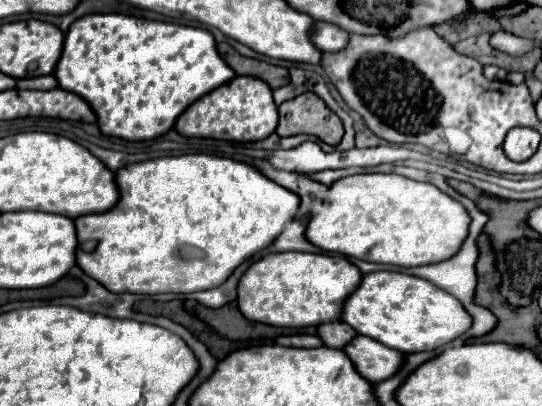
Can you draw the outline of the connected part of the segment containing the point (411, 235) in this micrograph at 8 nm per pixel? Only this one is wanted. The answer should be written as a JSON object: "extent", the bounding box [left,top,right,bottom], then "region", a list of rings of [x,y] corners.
{"extent":[307,174,471,268],"region":[[[357,174],[341,178],[331,186],[321,212],[313,216],[307,228],[307,238],[327,252],[339,252],[367,262],[411,268],[453,258],[469,236],[469,224],[471,216],[461,206],[461,202],[453,200],[429,182],[417,182],[399,174]]]}

